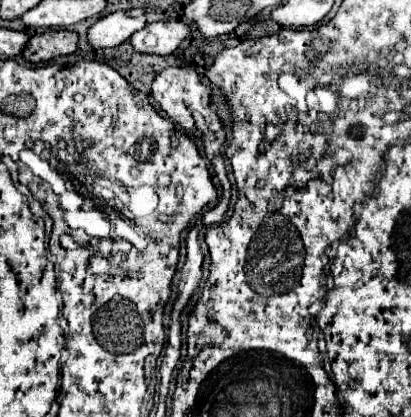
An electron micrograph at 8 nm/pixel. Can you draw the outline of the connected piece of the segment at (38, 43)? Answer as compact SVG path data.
M51 30L39 36L33 36L23 50L23 58L29 62L47 62L57 56L73 54L77 50L79 34L71 30Z

